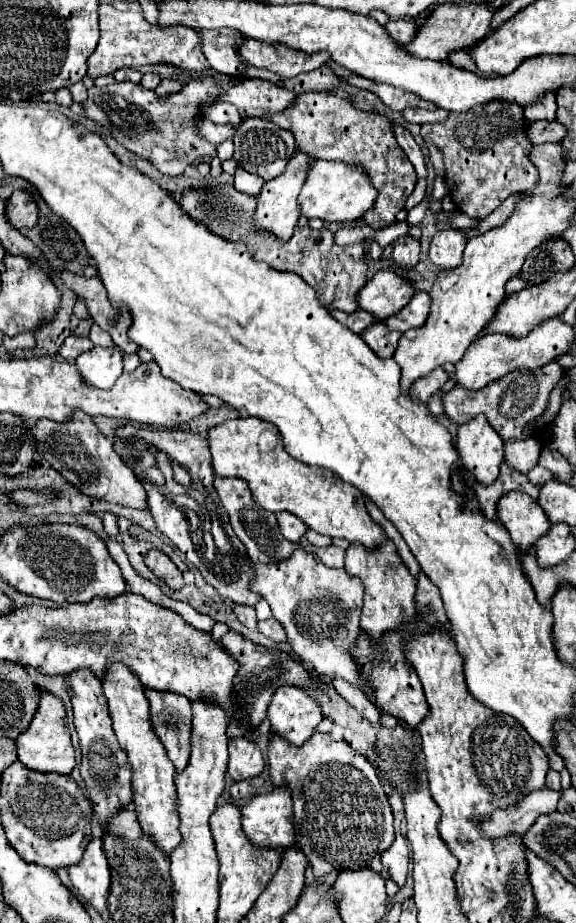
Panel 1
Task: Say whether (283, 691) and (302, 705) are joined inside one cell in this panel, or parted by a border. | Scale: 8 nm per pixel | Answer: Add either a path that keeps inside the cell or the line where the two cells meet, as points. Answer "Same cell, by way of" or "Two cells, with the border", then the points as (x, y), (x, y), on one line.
Same cell, by way of (289, 704)

